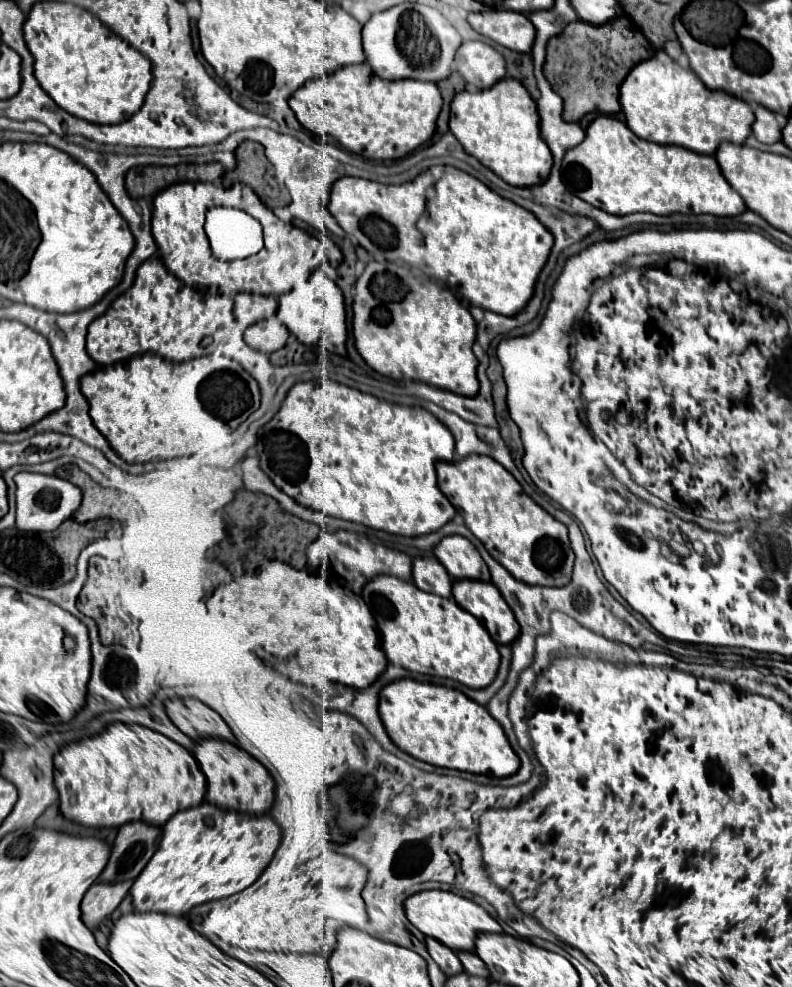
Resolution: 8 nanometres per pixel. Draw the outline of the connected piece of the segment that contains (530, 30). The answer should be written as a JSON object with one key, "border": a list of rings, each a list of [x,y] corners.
{"border":[[[480,12],[468,16],[470,26],[496,44],[528,54],[534,44],[534,26],[520,12]]]}

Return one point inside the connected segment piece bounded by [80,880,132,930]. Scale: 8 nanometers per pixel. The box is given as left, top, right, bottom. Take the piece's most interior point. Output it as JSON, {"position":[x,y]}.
{"position":[101,900]}

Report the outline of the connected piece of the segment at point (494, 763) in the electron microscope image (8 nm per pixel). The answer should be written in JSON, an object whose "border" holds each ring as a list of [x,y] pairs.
{"border":[[[396,680],[380,694],[380,718],[392,742],[406,754],[432,766],[504,778],[520,768],[502,726],[484,706],[460,690],[416,680]]]}

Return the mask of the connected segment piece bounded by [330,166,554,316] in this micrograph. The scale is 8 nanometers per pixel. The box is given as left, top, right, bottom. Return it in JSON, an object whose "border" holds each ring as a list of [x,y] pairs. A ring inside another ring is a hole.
{"border":[[[434,166],[402,186],[386,186],[362,178],[340,178],[330,192],[330,212],[346,234],[368,252],[382,252],[390,262],[404,260],[426,276],[446,282],[452,292],[466,298],[472,306],[504,316],[514,316],[526,308],[554,244],[554,236],[546,232],[532,212],[498,196],[478,178],[452,166]],[[428,212],[430,222],[424,222]]]}

